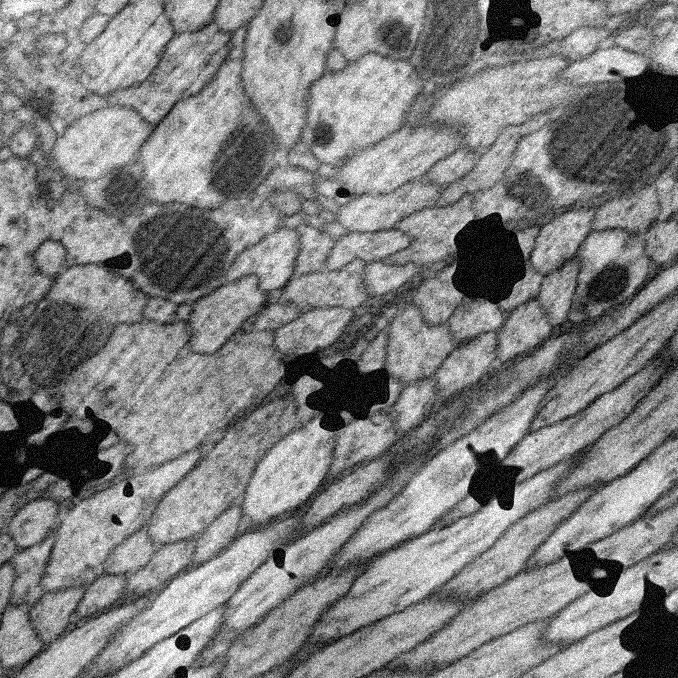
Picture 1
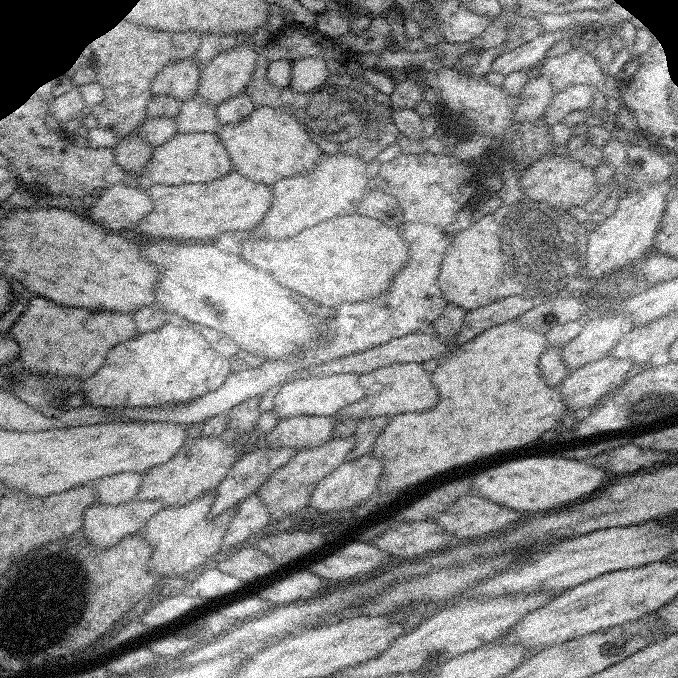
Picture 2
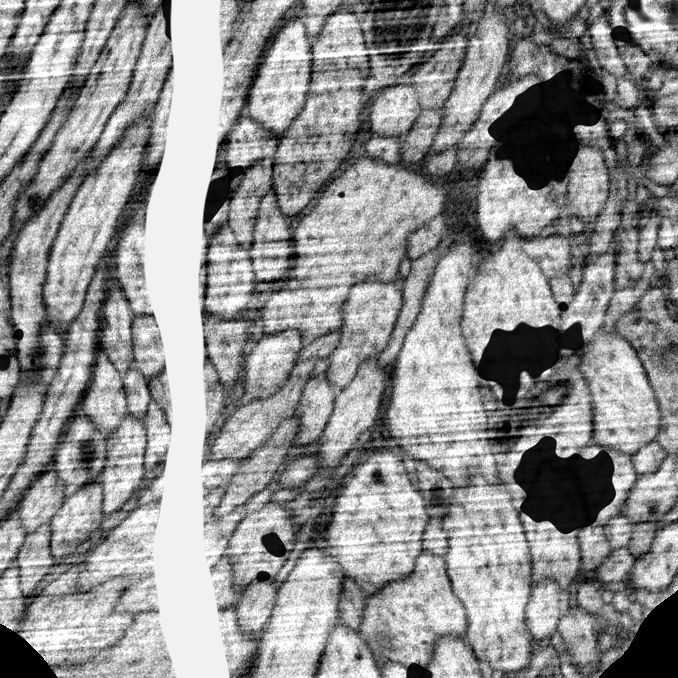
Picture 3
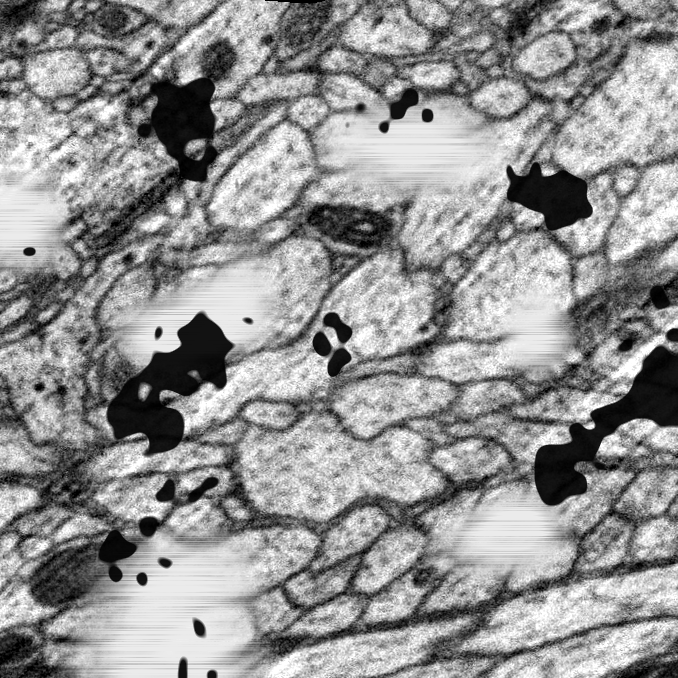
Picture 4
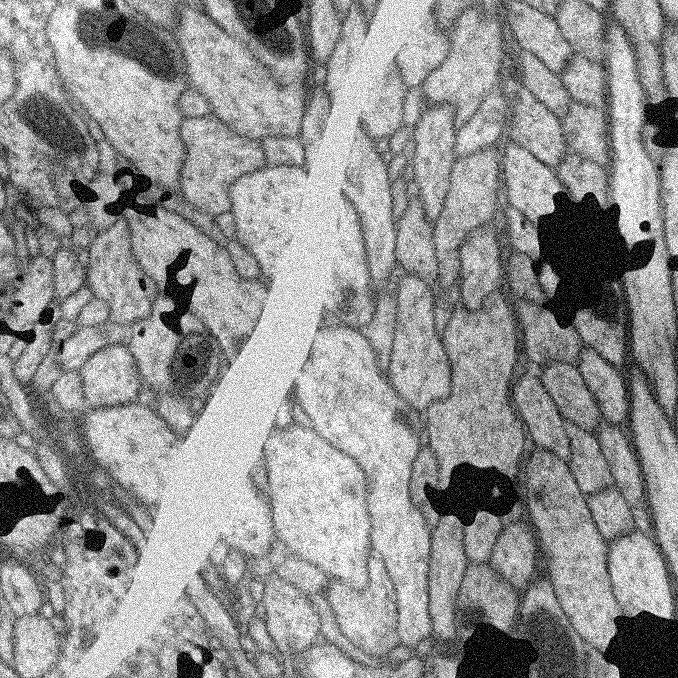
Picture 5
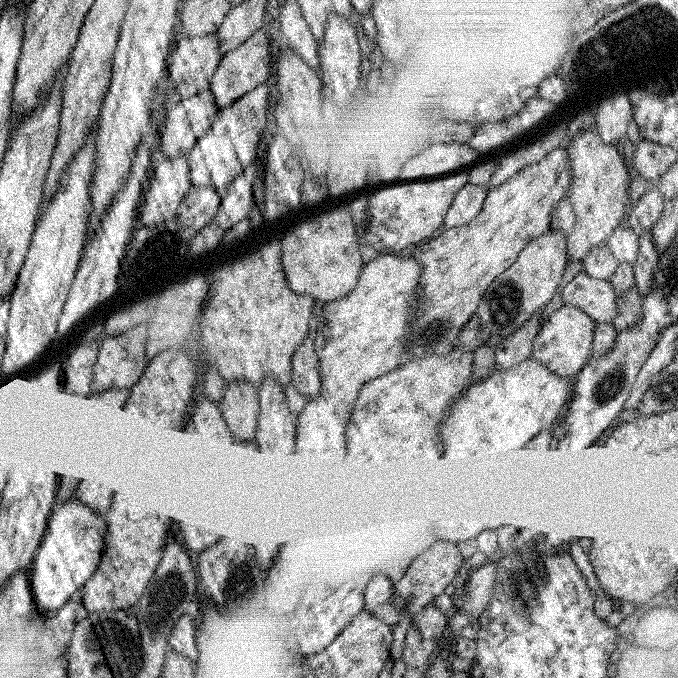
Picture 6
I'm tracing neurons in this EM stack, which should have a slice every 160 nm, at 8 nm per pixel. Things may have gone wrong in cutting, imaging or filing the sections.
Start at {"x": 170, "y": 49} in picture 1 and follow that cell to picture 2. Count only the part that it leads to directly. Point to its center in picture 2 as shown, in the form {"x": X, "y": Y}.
{"x": 195, "y": 211}

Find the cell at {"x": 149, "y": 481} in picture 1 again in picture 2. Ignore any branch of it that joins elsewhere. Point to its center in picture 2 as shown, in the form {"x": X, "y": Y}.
{"x": 657, "y": 402}

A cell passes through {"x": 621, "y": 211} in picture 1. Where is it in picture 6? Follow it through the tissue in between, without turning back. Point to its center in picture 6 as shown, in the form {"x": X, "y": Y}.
{"x": 251, "y": 65}

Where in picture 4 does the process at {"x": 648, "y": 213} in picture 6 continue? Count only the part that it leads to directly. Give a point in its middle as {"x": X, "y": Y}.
{"x": 431, "y": 77}

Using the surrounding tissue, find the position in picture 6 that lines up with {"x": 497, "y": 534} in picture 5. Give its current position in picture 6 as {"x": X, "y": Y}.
{"x": 230, "y": 432}

